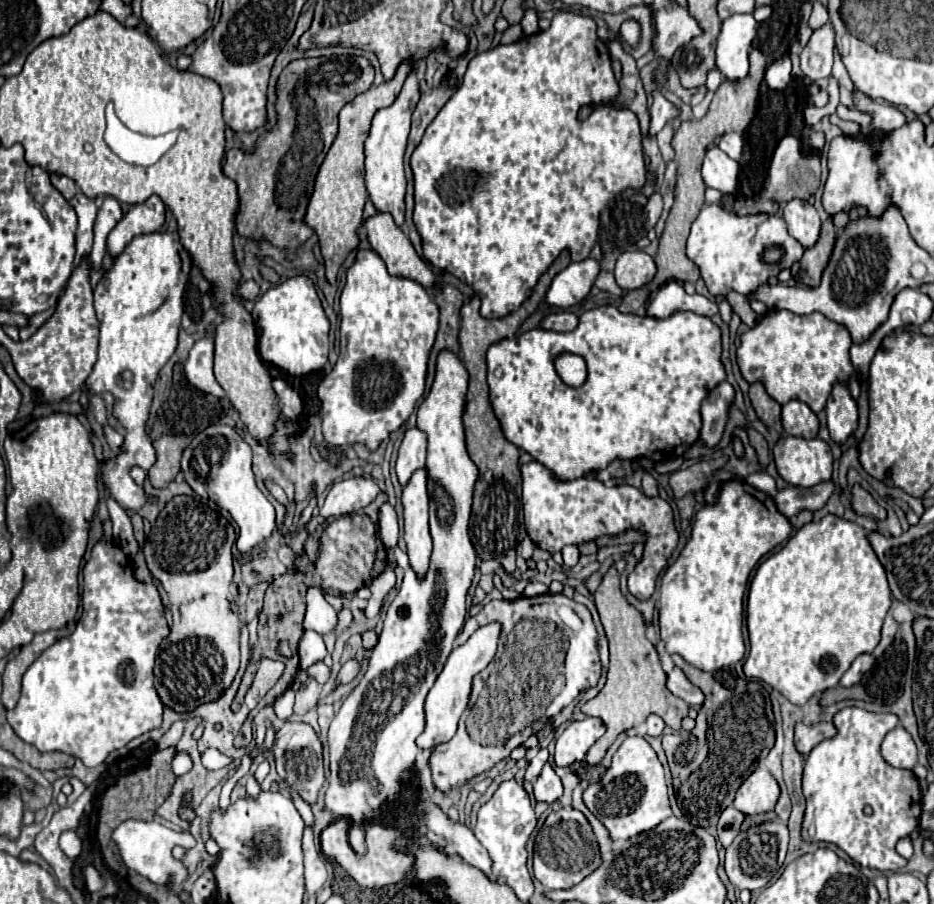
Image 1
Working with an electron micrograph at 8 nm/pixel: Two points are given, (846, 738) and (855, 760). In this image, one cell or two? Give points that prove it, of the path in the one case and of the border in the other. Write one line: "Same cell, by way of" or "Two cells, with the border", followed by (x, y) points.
Same cell, by way of (846, 751)

